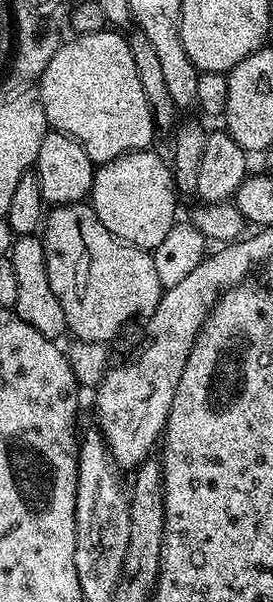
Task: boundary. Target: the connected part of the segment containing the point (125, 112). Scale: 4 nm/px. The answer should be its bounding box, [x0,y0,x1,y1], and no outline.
[39,31,155,163]

